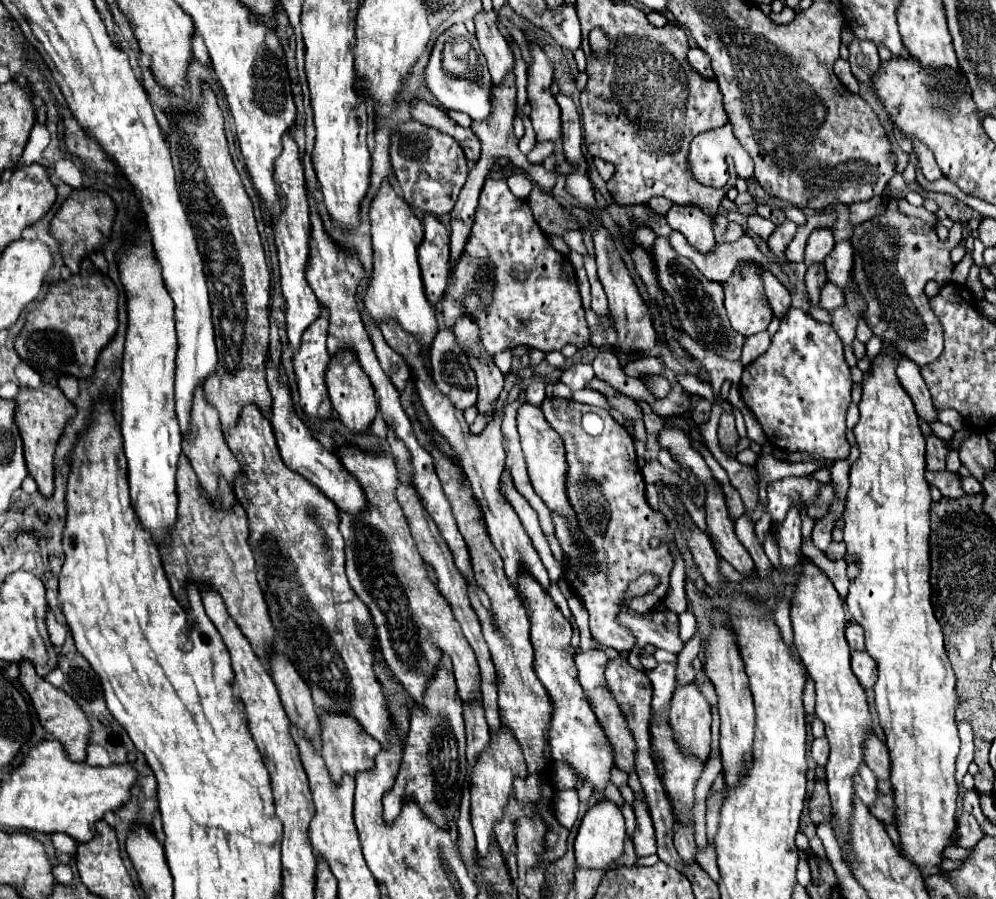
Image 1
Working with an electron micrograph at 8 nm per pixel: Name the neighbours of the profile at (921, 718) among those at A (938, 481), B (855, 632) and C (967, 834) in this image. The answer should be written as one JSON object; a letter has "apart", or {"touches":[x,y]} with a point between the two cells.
{"A":{"touches":[925,478]},"B":{"touches":[863,632]},"C":{"touches":[956,827]}}

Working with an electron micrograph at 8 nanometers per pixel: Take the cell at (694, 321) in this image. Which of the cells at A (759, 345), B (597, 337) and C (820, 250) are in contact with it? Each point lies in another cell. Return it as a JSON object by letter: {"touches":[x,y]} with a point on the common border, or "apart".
{"A":{"touches":[742,348]},"B":"apart","C":"apart"}

